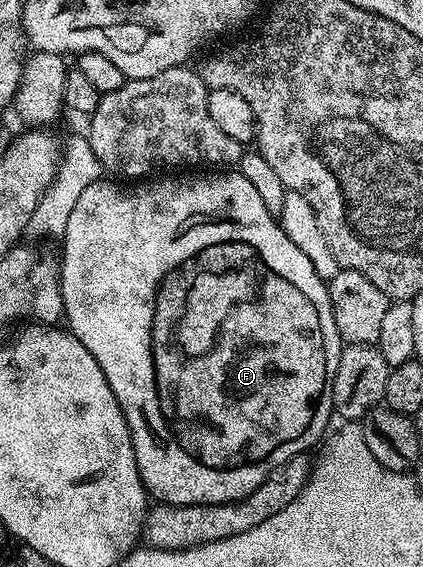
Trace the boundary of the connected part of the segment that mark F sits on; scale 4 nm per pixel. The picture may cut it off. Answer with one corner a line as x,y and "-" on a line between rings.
190,172
187,174
190,174
187,178
155,177
153,180
138,180
133,184
123,184
118,180
110,180
114,182
99,180
88,184
88,188
84,188
84,192
80,192
80,200
76,200
76,208
72,208
72,216
68,216
66,236
60,242
60,246
62,246
62,254
60,253
62,312
65,325
70,333
80,339
84,348
88,348
88,352
92,352
96,364
100,364
100,372
104,372
104,376
124,412
132,436
132,448
136,452
136,464
142,482
146,485
147,495
151,499
158,498
154,500
168,506
215,506
225,502
239,502
241,498
247,498
249,494
256,492
256,488
260,488
260,484
264,484
264,480
269,478
276,468
280,468
280,464
292,460
292,456
307,453
311,449
309,446
316,445
315,447
317,447
319,445
320,439
327,433
326,425
329,424
330,418
332,419
334,414
332,380
336,376
336,364
340,364
340,352
344,343
338,334
336,320
332,316
329,285
318,275
316,268
312,268
312,260
308,260
308,256
304,256
304,252
300,252
300,248
296,248
296,244
292,244
292,240
288,240
288,236
282,231
281,221
275,215
270,214
268,208
264,208
264,203
260,201
260,195
256,192
256,188
252,188
252,184
248,184
248,180
244,180
244,176
237,172

